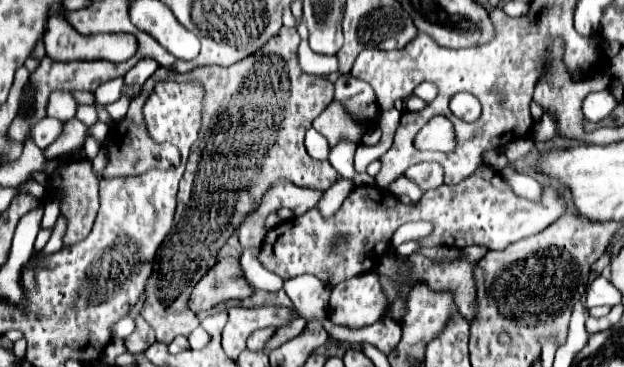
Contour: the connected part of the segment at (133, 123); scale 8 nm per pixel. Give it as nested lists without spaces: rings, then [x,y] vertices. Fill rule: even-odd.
[[[282,27],[280,33],[274,39],[270,39],[260,51],[238,61],[232,67],[203,66],[190,73],[182,73],[182,75],[172,69],[158,67],[156,73],[142,85],[140,95],[132,99],[130,109],[126,113],[126,121],[118,121],[110,127],[110,133],[108,133],[110,139],[106,143],[109,159],[106,168],[102,171],[102,177],[114,179],[114,177],[139,176],[140,157],[148,157],[150,141],[152,141],[146,133],[142,107],[146,103],[146,97],[152,93],[154,85],[162,79],[174,79],[174,81],[200,79],[206,85],[202,131],[200,131],[198,141],[190,149],[190,159],[184,171],[184,179],[180,181],[174,225],[156,253],[154,273],[146,281],[144,305],[140,311],[140,315],[156,331],[156,341],[160,343],[170,343],[176,335],[190,335],[198,327],[196,315],[188,309],[188,297],[192,293],[192,287],[196,285],[198,279],[202,279],[206,269],[216,263],[216,255],[222,247],[220,239],[228,239],[232,235],[232,225],[234,229],[240,225],[240,221],[260,203],[262,195],[271,185],[277,180],[288,179],[288,181],[294,181],[294,185],[298,187],[326,191],[338,179],[336,169],[328,161],[314,161],[306,153],[306,147],[304,147],[304,133],[312,127],[312,121],[334,99],[334,85],[324,77],[310,75],[300,69],[298,45],[300,45],[300,37],[296,29]],[[278,129],[282,129],[282,141],[274,141],[274,137],[278,137]]]

